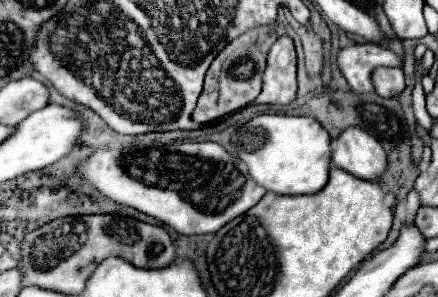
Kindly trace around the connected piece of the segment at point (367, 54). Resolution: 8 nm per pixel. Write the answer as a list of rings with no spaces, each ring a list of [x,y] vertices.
[[[351,44],[337,52],[337,66],[353,92],[367,92],[367,72],[377,66],[401,68],[403,62],[395,52],[377,44]]]

